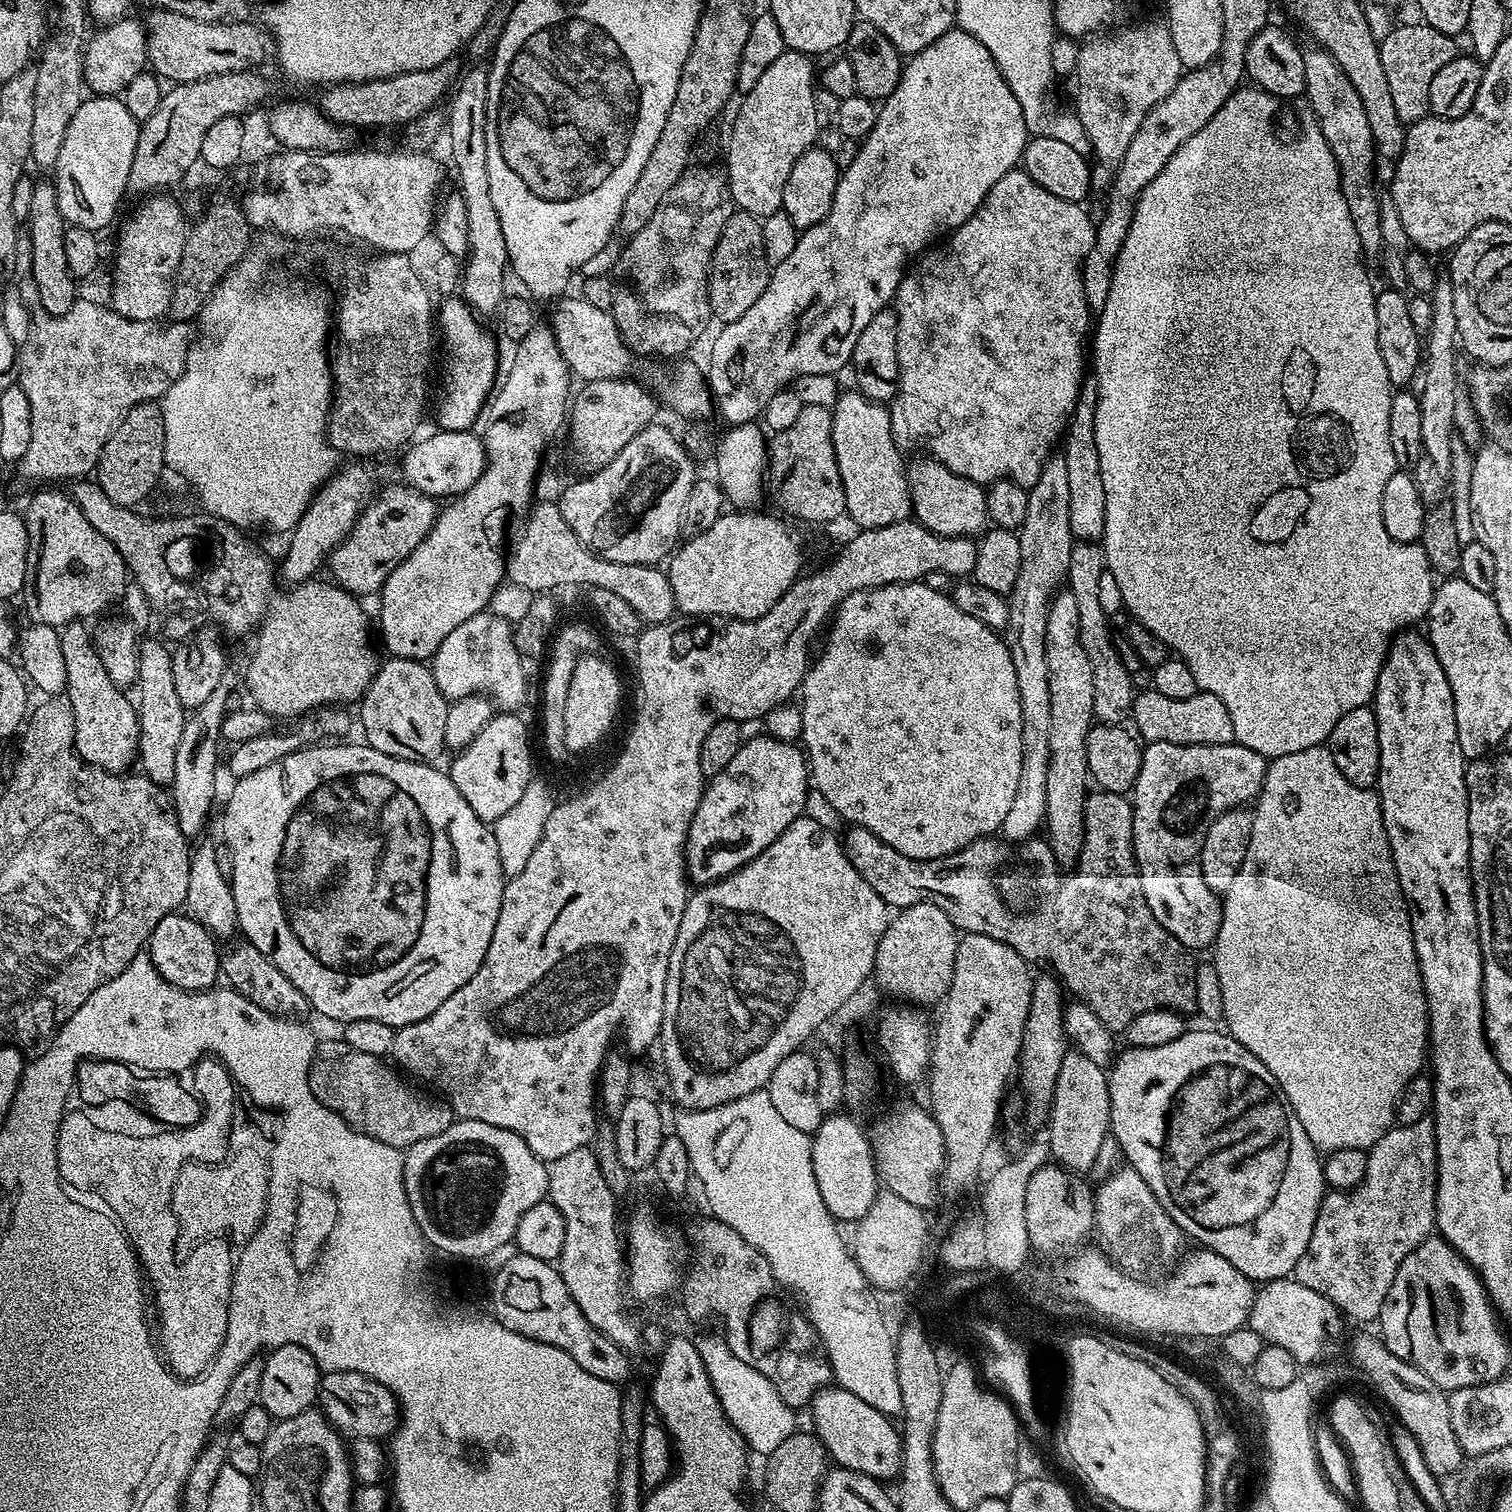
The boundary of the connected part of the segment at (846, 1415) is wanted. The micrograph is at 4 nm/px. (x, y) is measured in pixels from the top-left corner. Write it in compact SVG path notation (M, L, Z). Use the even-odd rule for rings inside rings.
M839 1386L821 1388L812 1397L810 1405L812 1424L815 1435L824 1443L829 1457L839 1467L849 1468L855 1472L865 1472L881 1482L895 1481L900 1475L902 1450L901 1433L889 1417L883 1416L870 1402L862 1402L858 1394Z

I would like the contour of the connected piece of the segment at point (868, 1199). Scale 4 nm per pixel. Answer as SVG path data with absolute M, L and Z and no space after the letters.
M825 1115L820 1128L811 1137L814 1178L818 1182L818 1194L822 1194L822 1202L826 1204L826 1210L832 1215L832 1219L837 1222L843 1222L843 1220L857 1222L870 1210L878 1193L876 1163L872 1157L872 1141L866 1128L863 1128L854 1117L842 1115Z

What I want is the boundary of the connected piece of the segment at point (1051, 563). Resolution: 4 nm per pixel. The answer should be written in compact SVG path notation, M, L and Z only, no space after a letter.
M1053 454L1049 456L1048 461L1044 463L1040 469L1038 478L1028 488L1028 501L1026 502L1026 522L1018 529L1020 537L1020 545L1022 546L1022 566L1018 566L1018 580L1014 582L1012 591L1007 593L1008 602L1008 624L1002 630L1004 643L1008 645L1010 650L1010 658L1014 662L1014 678L1018 678L1018 694L1020 695L1020 729L1022 730L1022 770L1020 771L1020 781L1018 782L1018 790L1014 794L1014 798L1007 801L1006 811L1004 814L1004 823L1002 825L1003 839L1009 842L1023 842L1033 839L1037 835L1036 832L1041 831L1044 824L1044 815L1046 814L1046 770L1050 762L1050 674L1046 674L1046 618L1050 610L1050 602L1054 593L1067 581L1068 571L1070 570L1070 550L1074 543L1074 537L1070 530L1070 482L1066 478L1066 462L1063 455Z

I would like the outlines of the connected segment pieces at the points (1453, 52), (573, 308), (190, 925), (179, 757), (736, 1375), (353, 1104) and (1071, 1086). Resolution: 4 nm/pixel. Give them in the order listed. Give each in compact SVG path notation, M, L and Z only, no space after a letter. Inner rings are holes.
M1423 22L1397 23L1380 41L1382 70L1386 70L1386 82L1390 82L1390 94L1394 94L1394 110L1400 123L1407 126L1418 122L1430 112L1430 82L1434 74L1446 66L1458 54L1457 41L1453 37L1434 30Z
M571 294L565 295L563 298L555 301L556 309L552 312L552 321L550 327L552 329L552 337L556 339L558 350L562 354L562 358L568 363L568 371L573 377L579 378L581 381L590 380L619 380L625 375L624 372L631 366L634 361L634 353L631 347L622 339L618 326L614 322L611 311L607 307L599 308L596 304L591 304L588 300L579 300Z
M174 911L162 918L158 926L154 926L152 935L148 937L146 954L166 982L170 982L183 992L206 992L217 983L221 975L221 953L216 952L215 943L217 944L217 941L212 933L207 932L191 915Z
M214 686L214 691L198 708L193 709L184 721L181 741L174 754L174 778L170 785L172 805L178 818L179 829L189 840L195 839L204 828L216 796L216 770L221 726L228 713L230 695Z
M719 1335L699 1337L698 1347L702 1366L706 1366L706 1374L714 1386L714 1394L720 1399L726 1418L742 1434L744 1443L760 1458L778 1450L778 1446L798 1430L798 1424L797 1413L789 1404L782 1402L778 1390L774 1390L774 1382L746 1366L746 1362L734 1358L727 1342Z
M343 1038L321 1039L308 1070L310 1090L322 1106L334 1110L354 1130L374 1138L377 1144L401 1150L419 1140L434 1138L453 1124L454 1113L443 1099L419 1096L395 1067L387 1068L384 1063L381 1057L354 1050Z
M1079 1050L1065 1052L1058 1070L1058 1082L1054 1082L1052 1108L1046 1117L1046 1137L1053 1159L1060 1166L1078 1174L1091 1171L1101 1144L1109 1135L1111 1122L1108 1072Z

